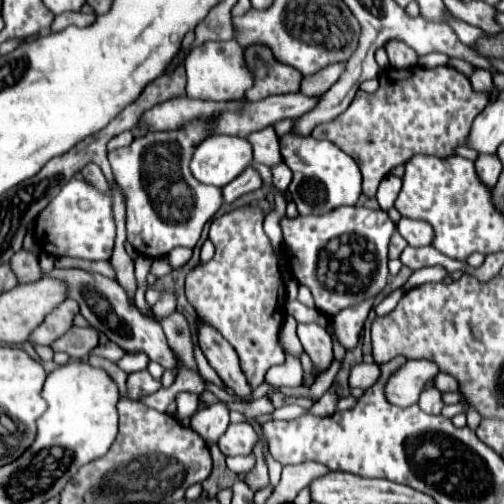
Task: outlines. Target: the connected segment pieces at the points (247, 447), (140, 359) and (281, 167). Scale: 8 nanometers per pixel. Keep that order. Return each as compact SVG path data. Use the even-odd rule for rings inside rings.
M240 422L240 424L230 424L226 434L218 440L220 450L226 456L246 456L252 454L254 446L258 444L258 434L250 426L250 422Z
M126 352L124 358L118 362L118 366L124 370L124 372L134 372L134 370L146 370L148 368L148 362L150 358L144 356L144 354L136 354L136 352Z
M282 162L282 164L278 164L276 168L272 168L272 182L274 182L274 186L278 188L278 190L286 190L288 188L288 184L290 184L290 180L292 180L292 172L290 172L290 168Z

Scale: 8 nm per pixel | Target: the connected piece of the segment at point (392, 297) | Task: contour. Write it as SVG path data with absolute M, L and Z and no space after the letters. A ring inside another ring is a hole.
M399 288L393 291L388 297L386 297L381 303L374 307L377 316L385 316L389 314L398 304L402 298L404 292L403 288Z

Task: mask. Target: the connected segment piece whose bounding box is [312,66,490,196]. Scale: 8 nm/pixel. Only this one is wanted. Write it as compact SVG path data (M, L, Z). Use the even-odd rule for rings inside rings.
M388 66L378 74L378 82L380 86L376 92L368 94L368 92L358 90L350 106L346 108L346 112L342 112L342 116L338 116L336 120L328 124L316 126L312 132L316 140L330 140L342 152L354 158L354 162L358 164L364 176L362 192L366 196L374 196L380 180L386 178L394 166L408 162L416 154L432 154L438 158L454 156L458 146L466 146L474 118L490 102L490 92L474 92L468 76L464 76L452 66L436 66L436 68L422 68L422 66L392 68Z

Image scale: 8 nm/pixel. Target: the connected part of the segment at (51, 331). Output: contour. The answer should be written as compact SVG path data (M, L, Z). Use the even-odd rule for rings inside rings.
M74 300L62 302L62 306L58 306L58 310L54 310L52 314L48 314L46 320L42 322L42 326L38 326L30 334L30 342L48 346L50 342L58 340L66 330L72 328L74 314L78 314L78 302L74 302Z

